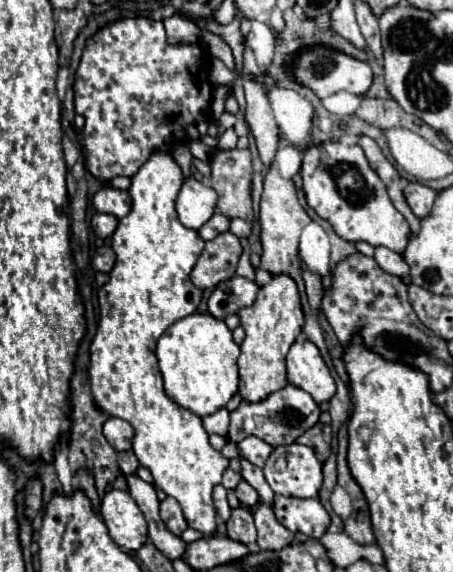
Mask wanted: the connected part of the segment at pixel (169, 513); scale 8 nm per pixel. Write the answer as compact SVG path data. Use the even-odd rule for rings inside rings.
M166 498L164 502L160 502L160 518L162 518L164 526L172 534L176 534L176 536L180 536L188 528L188 524L186 524L186 520L182 516L182 510L178 508L178 502L176 500Z

